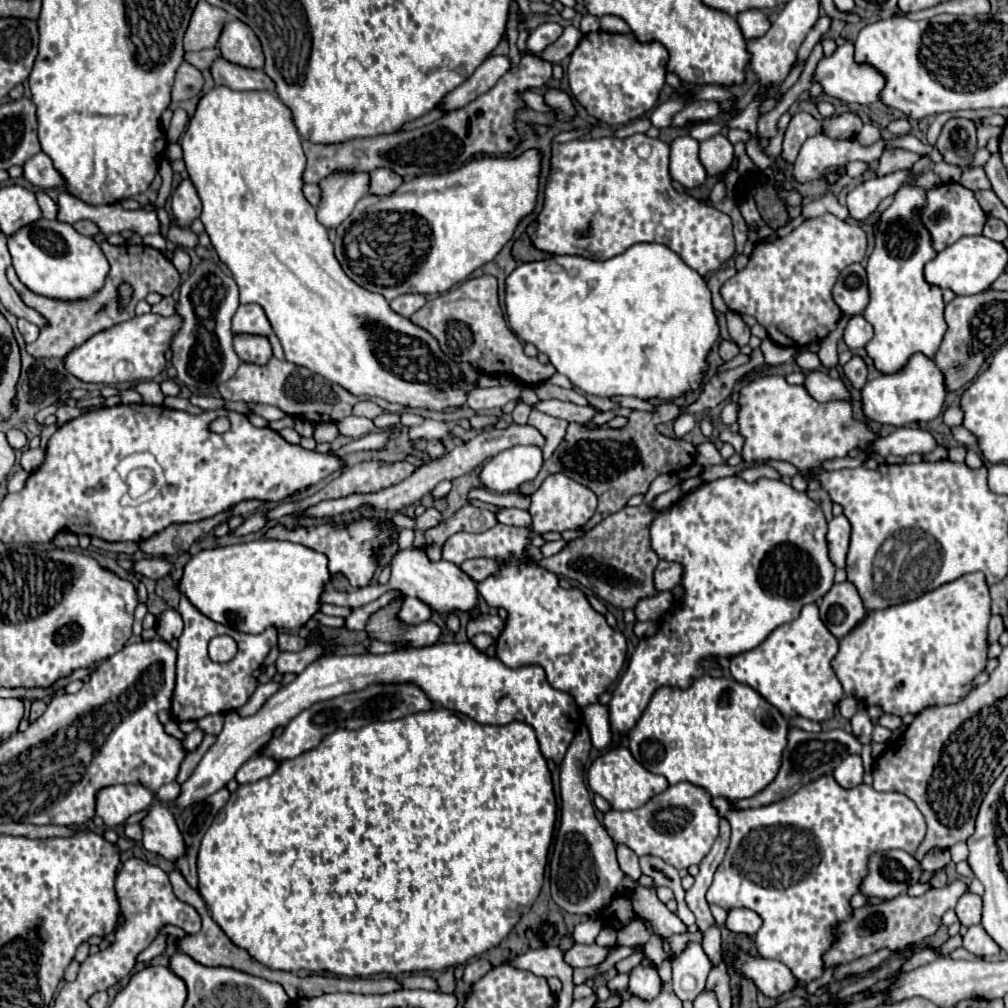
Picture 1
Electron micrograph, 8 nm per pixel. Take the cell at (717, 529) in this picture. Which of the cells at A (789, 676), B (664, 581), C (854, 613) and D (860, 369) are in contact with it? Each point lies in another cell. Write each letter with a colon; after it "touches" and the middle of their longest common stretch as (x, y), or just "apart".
A: touches (773, 630)
B: touches (676, 562)
C: touches (826, 593)
D: apart

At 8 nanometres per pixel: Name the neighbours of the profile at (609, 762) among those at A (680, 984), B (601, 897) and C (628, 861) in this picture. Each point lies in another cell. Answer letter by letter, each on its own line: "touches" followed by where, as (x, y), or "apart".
A: apart
B: touches (587, 786)
C: apart

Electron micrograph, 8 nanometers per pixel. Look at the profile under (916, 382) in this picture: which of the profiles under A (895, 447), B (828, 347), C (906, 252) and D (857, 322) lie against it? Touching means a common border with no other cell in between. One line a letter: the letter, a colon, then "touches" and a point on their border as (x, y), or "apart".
A: touches (907, 425)
B: apart
C: touches (908, 360)
D: apart

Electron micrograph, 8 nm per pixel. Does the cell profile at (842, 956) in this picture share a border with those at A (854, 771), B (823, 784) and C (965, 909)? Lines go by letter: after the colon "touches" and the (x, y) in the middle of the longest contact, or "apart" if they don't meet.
A: apart
B: touches (836, 939)
C: touches (958, 899)

